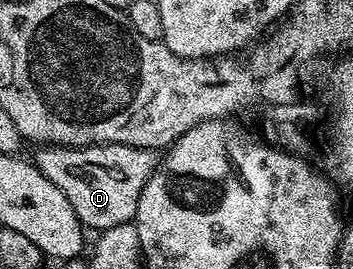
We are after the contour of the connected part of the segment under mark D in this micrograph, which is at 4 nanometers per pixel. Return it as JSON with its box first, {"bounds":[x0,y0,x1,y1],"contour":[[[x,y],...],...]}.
{"bounds":[33,144,159,231],"contour":[[[48,144],[36,151],[38,152],[33,156],[35,166],[65,193],[84,228],[97,229],[96,231],[107,230],[134,218],[141,189],[159,165],[158,156],[152,148],[127,144],[103,144],[95,147],[60,147],[59,144]]]}

